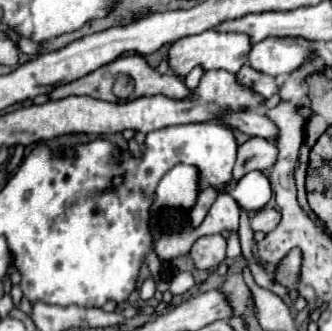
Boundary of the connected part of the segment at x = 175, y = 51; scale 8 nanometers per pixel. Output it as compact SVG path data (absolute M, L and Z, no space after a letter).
M207 30L197 36L187 36L187 38L173 42L167 50L167 62L169 62L169 70L181 78L183 78L183 74L189 74L195 66L203 66L203 70L223 68L227 72L237 74L247 64L249 48L251 48L251 42L249 42L247 34L237 34L237 32L219 34L215 30Z

